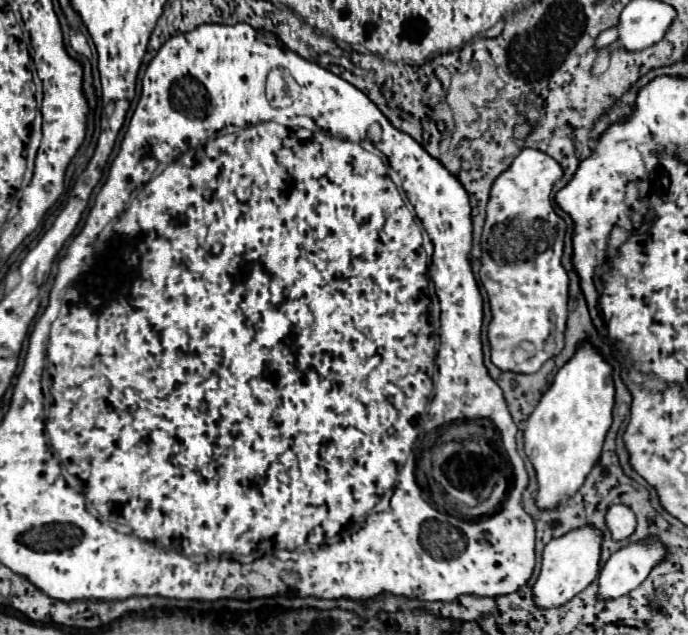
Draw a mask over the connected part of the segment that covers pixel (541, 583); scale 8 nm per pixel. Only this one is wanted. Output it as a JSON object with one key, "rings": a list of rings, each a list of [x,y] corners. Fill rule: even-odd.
{"rings":[[[585,525],[581,529],[573,529],[565,533],[565,537],[557,537],[547,543],[541,561],[541,573],[537,583],[533,585],[533,599],[539,607],[555,607],[563,605],[581,593],[589,583],[593,583],[599,575],[599,559],[601,559],[603,533],[593,529],[593,525]]]}

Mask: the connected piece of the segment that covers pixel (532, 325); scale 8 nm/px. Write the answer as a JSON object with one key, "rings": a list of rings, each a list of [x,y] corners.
{"rings":[[[525,147],[511,167],[503,171],[491,189],[491,199],[487,205],[487,219],[481,239],[481,281],[489,295],[493,321],[489,325],[491,361],[503,371],[535,373],[541,365],[563,349],[563,331],[567,321],[567,301],[569,301],[569,277],[561,265],[567,223],[555,213],[551,205],[551,189],[563,177],[563,167],[553,161],[547,153],[539,149]]]}

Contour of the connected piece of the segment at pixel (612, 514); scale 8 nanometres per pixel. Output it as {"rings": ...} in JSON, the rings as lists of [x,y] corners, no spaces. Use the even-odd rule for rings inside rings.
{"rings":[[[611,505],[607,511],[607,527],[615,541],[627,539],[635,531],[637,519],[635,513],[627,505]]]}

